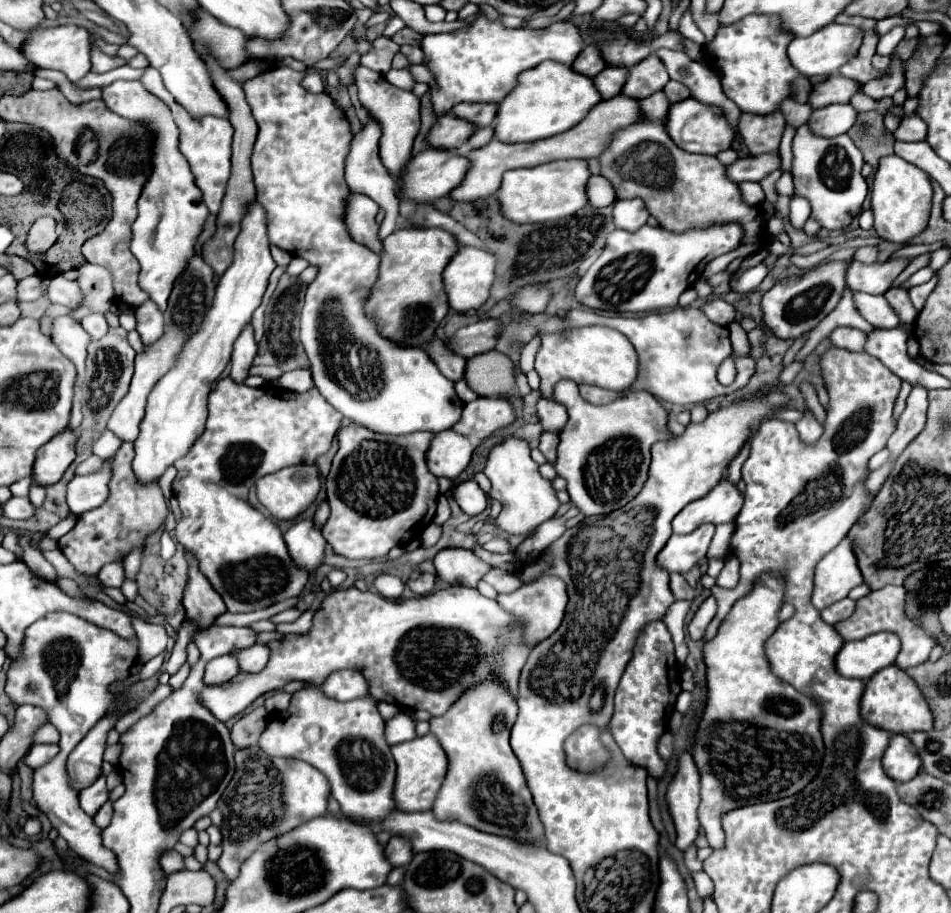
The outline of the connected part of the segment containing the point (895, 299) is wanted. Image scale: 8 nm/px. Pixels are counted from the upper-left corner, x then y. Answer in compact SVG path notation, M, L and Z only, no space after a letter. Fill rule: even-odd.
M893 287L885 293L885 299L889 301L889 305L895 309L895 313L901 317L903 323L915 323L915 317L917 317L917 311L909 299L909 293L905 289L899 289L899 287Z

